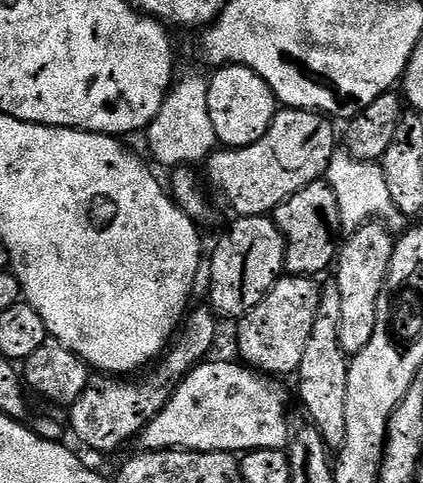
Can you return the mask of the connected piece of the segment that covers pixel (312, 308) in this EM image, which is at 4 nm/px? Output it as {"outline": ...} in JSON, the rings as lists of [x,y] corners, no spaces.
{"outline":[[[281,276],[264,299],[236,322],[240,360],[265,375],[285,379],[288,373],[289,376],[296,374],[307,351],[307,339],[311,339],[315,327],[322,288],[322,282],[312,277]]]}

